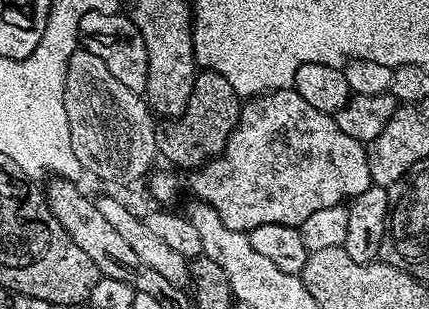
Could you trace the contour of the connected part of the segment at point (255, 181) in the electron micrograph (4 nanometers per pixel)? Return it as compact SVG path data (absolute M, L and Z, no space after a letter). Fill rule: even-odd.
M294 87L275 89L272 93L261 93L258 97L244 100L239 111L237 127L229 135L225 147L218 155L200 165L188 177L191 178L188 179L187 185L191 188L192 195L195 196L194 200L213 207L213 211L217 211L217 215L221 217L221 223L225 223L225 227L238 233L247 233L253 227L262 227L264 223L281 223L282 225L298 227L305 219L309 219L309 215L314 215L316 211L322 211L324 207L342 205L350 201L352 197L361 195L361 191L365 191L372 184L366 163L365 145L357 139L353 139L352 136L345 135L345 132L338 127L332 114L317 111L317 107L305 103L305 99L301 99L301 95L297 95Z

